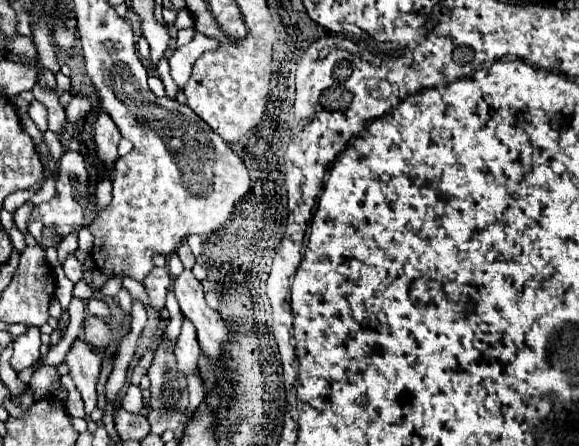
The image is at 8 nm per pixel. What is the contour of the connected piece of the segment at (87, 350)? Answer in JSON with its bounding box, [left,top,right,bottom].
[64,337,102,415]

